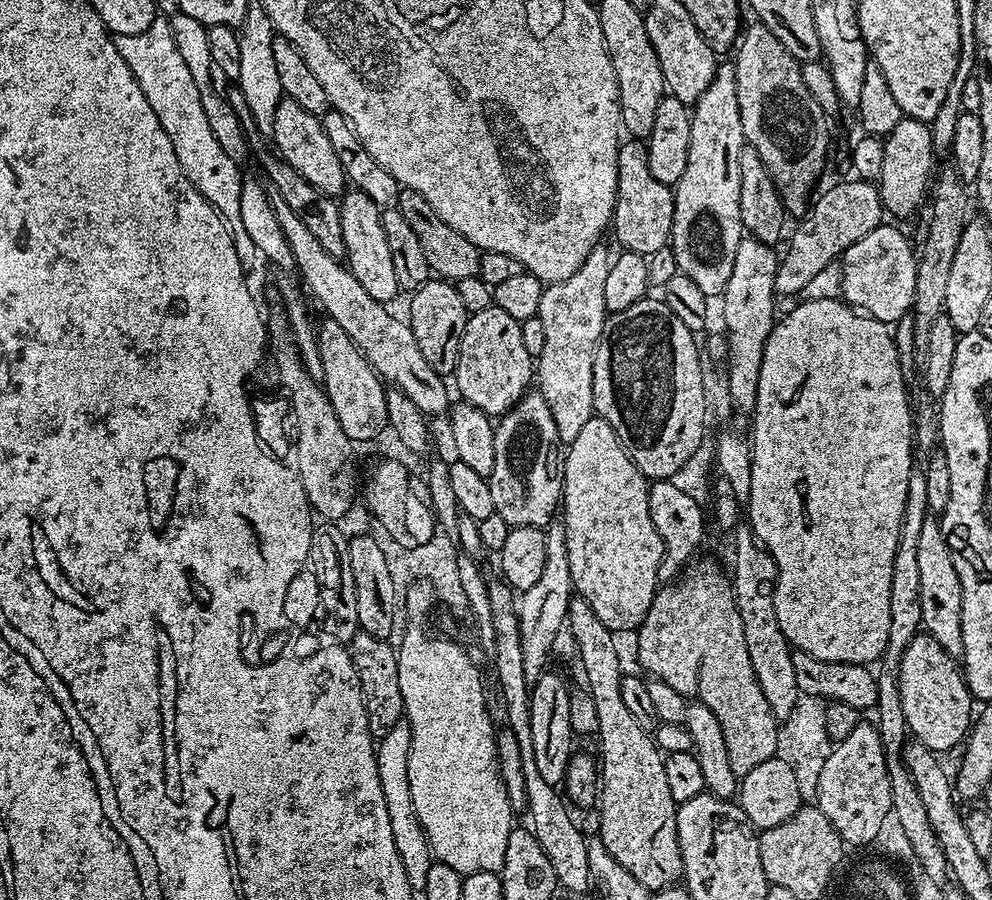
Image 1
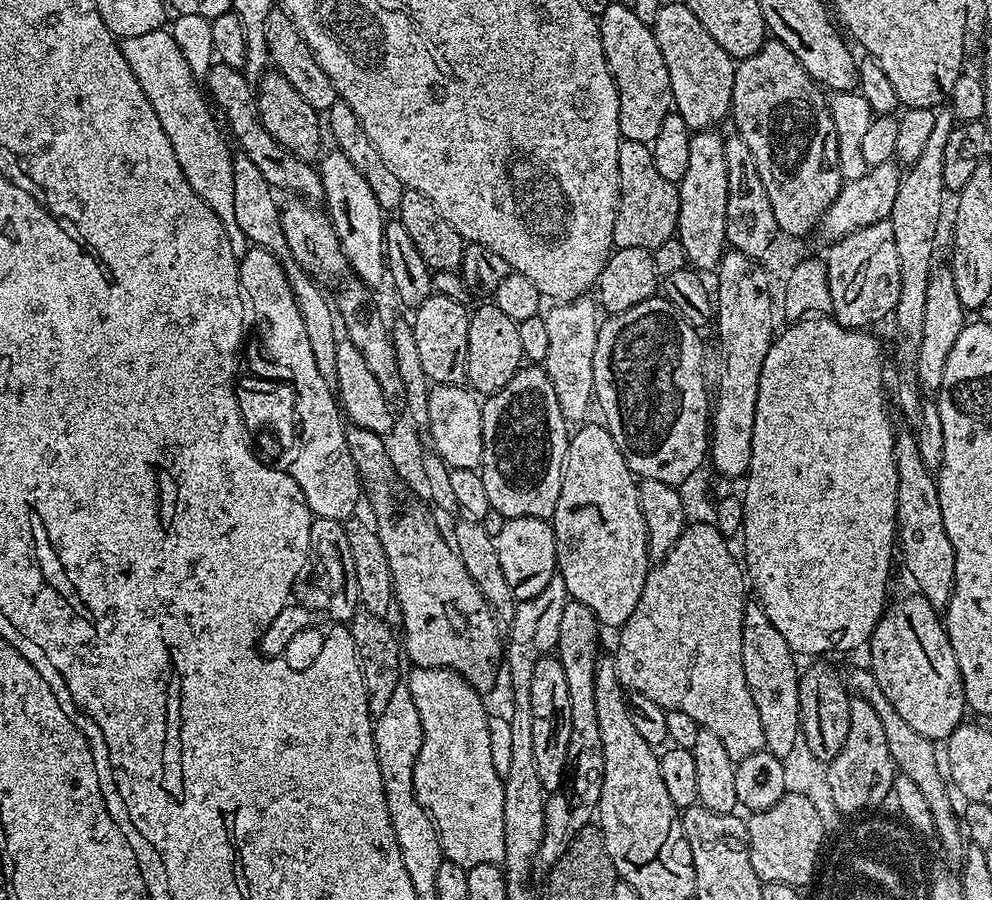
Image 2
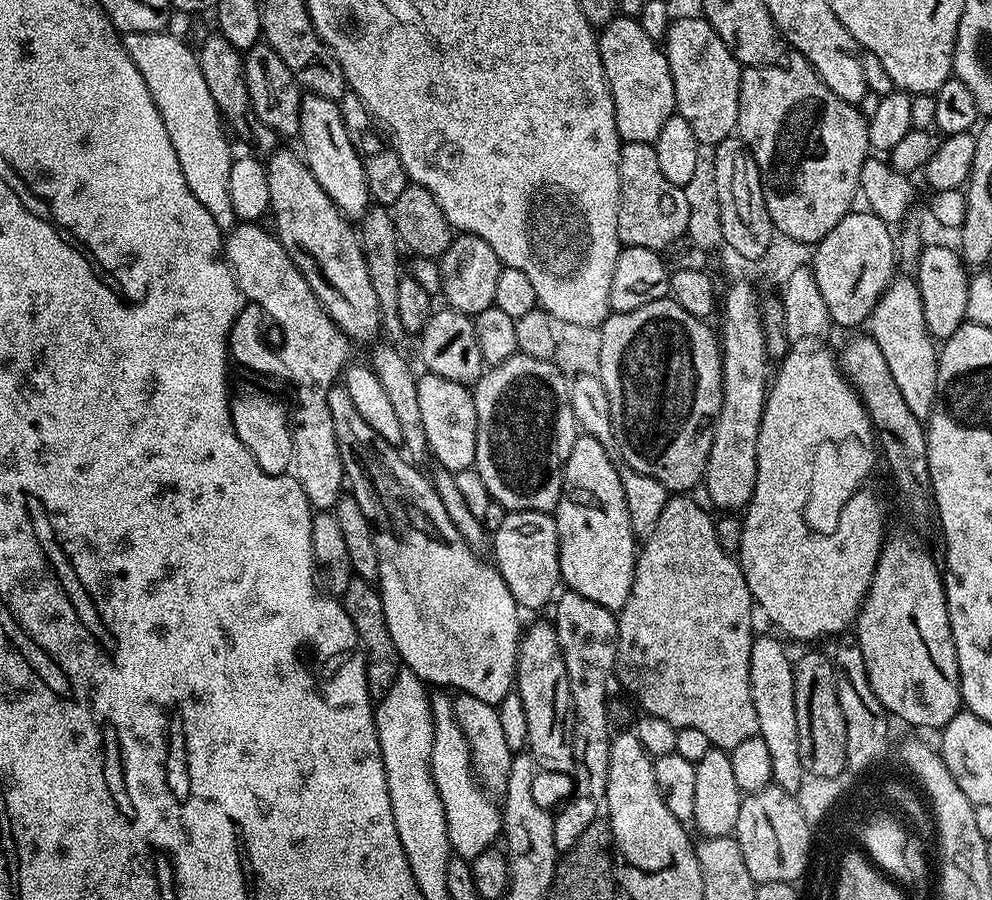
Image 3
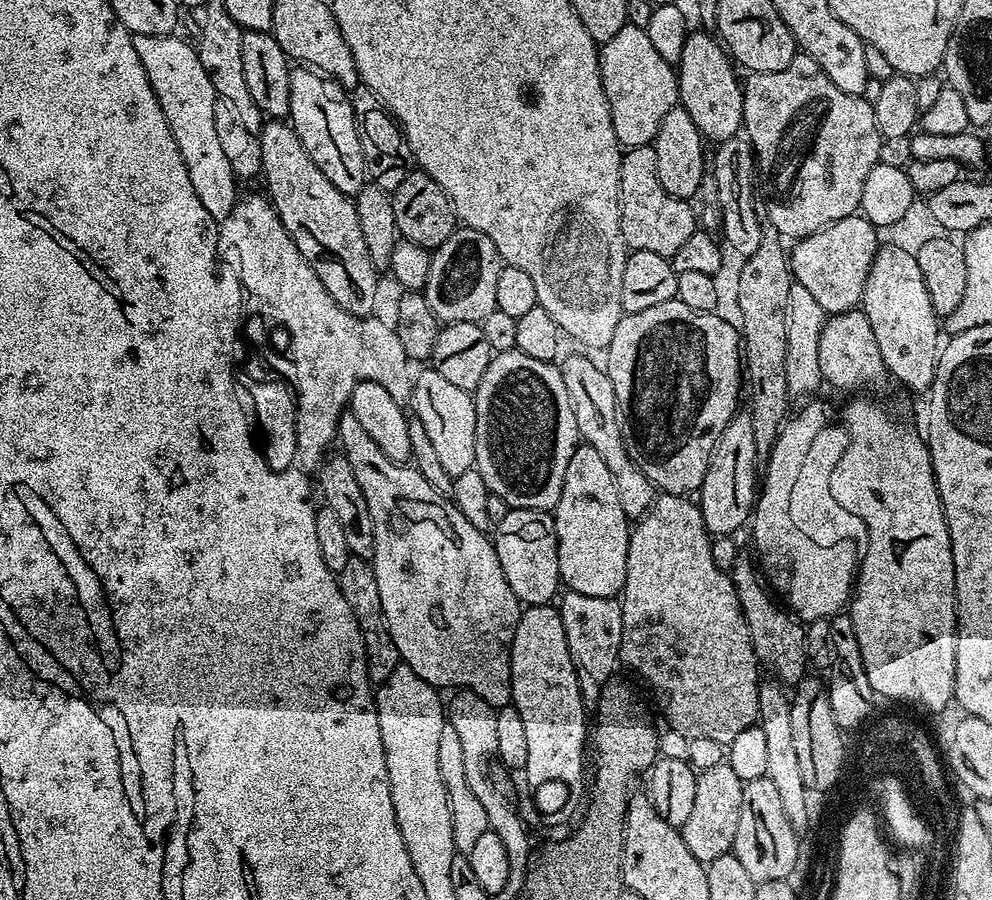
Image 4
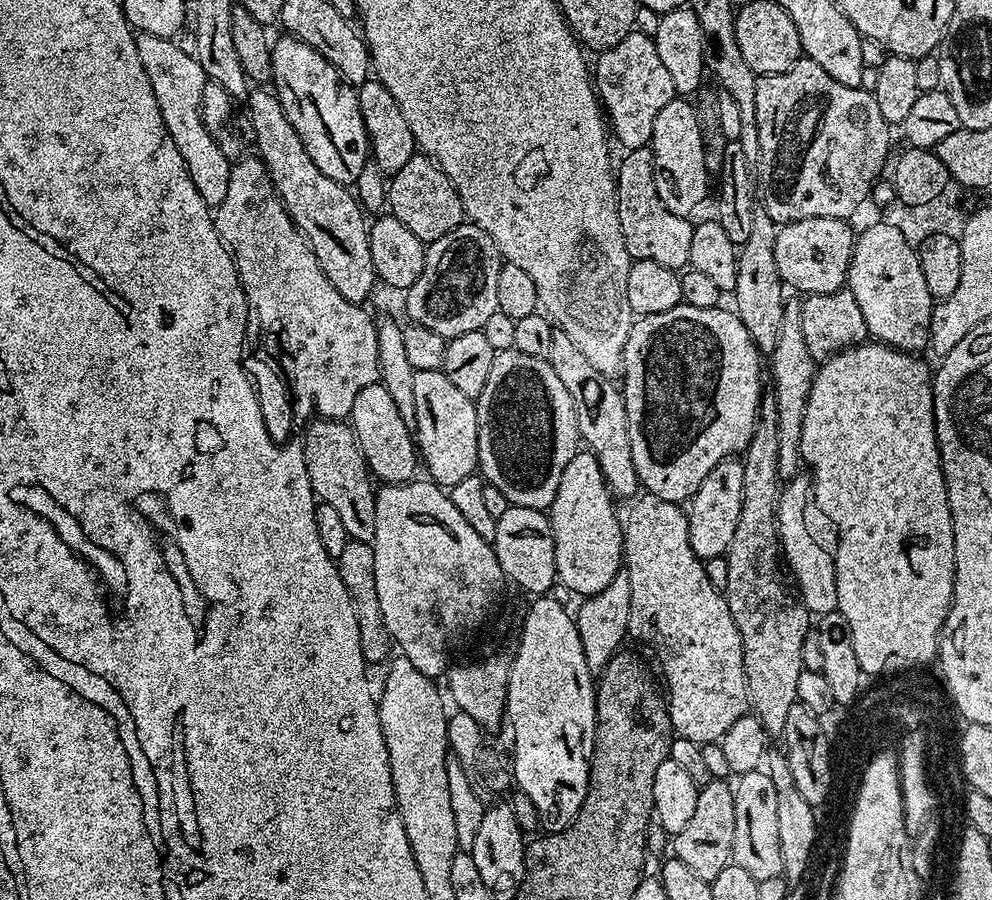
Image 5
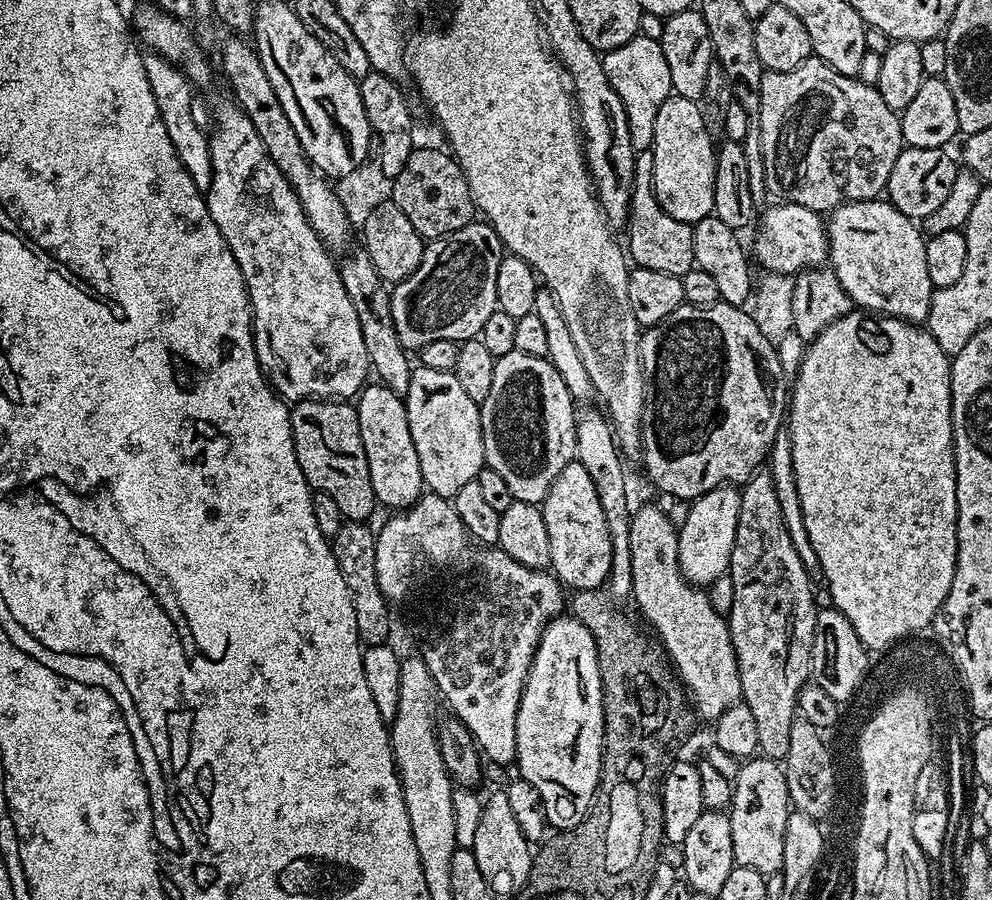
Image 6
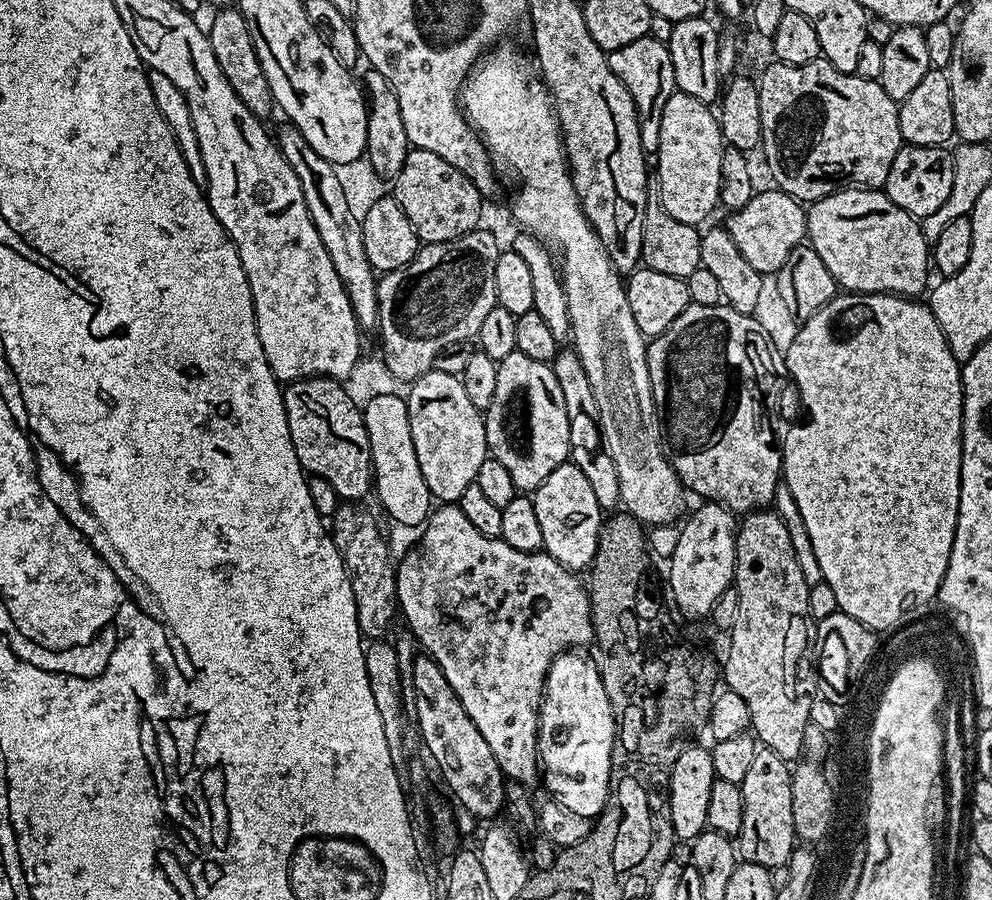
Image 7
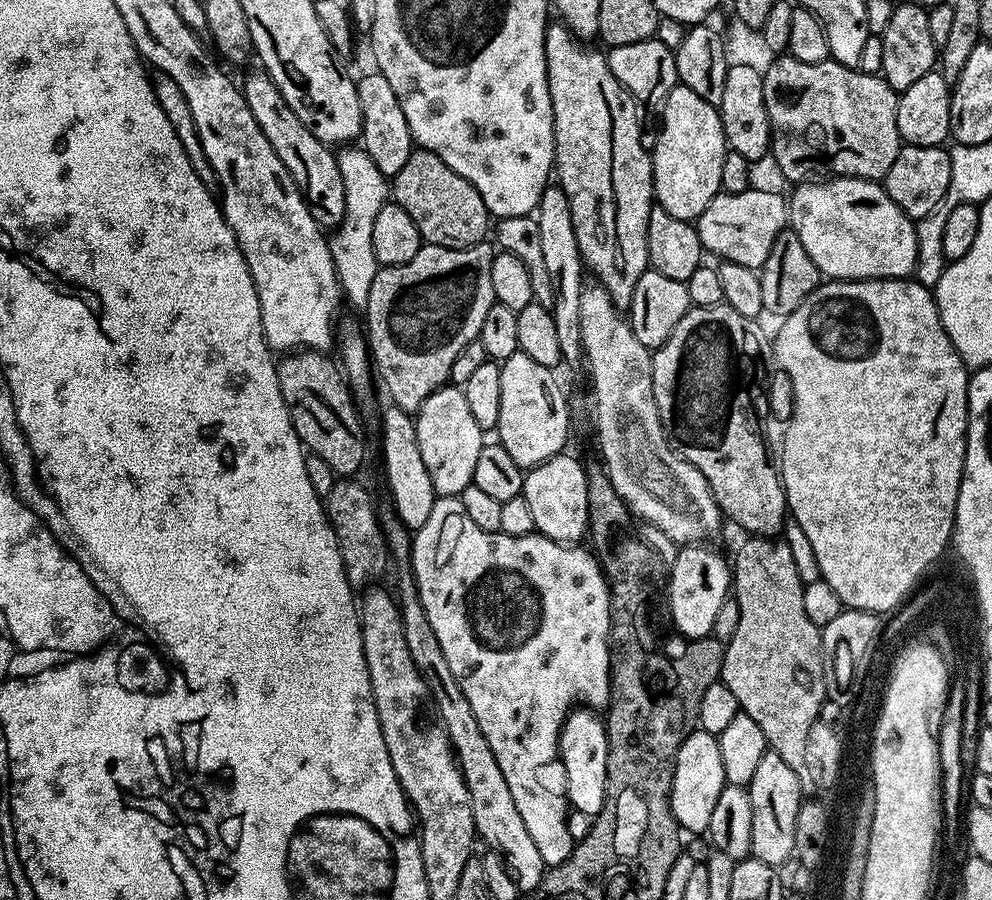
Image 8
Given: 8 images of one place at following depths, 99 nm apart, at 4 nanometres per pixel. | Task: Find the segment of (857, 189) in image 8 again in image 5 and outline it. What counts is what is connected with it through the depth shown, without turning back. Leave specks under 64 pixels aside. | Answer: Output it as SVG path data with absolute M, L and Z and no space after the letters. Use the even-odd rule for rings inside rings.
M892 222L886 224L872 224L864 233L856 236L856 245L852 248L852 257L850 258L850 266L848 267L848 278L846 281L847 291L854 294L854 302L858 302L858 310L862 310L862 318L866 318L866 326L868 327L868 335L873 341L889 344L891 348L899 348L902 352L910 352L913 354L923 353L923 348L929 347L928 331L930 330L930 318L932 317L932 309L934 301L930 290L926 290L926 277L922 275L922 266L920 265L920 253L902 236L901 230L896 228Z

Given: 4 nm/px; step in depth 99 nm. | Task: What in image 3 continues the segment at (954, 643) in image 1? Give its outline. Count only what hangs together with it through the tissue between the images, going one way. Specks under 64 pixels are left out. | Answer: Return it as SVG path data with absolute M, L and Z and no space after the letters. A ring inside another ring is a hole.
M870 334L856 336L841 352L838 352L840 371L848 383L860 395L860 401L868 412L873 429L878 436L878 448L882 460L892 471L892 484L896 487L896 500L904 511L904 516L912 524L928 524L934 520L934 501L930 466L928 465L928 433L925 425L906 407L902 394L886 366L886 357L878 350L878 342Z

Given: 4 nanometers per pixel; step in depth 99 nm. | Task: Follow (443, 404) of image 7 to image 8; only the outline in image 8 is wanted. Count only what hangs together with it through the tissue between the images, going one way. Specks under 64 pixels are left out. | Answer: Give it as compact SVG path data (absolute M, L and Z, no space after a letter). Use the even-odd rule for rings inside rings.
M445 386L430 394L430 398L422 402L414 419L418 450L422 450L422 462L426 462L426 470L437 496L459 496L466 486L473 484L474 466L486 443L485 429L474 422L474 414L470 414L463 387Z

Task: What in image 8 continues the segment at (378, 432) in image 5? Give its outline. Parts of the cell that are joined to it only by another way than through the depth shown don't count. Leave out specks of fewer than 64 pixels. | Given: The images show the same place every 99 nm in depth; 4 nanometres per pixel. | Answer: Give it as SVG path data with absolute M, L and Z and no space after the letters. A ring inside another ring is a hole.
M388 406L380 420L380 452L384 455L384 476L388 479L388 492L392 495L391 507L404 527L415 530L423 526L434 510L437 494L432 485L426 462L422 462L422 450L418 450L418 434L415 419L395 406Z

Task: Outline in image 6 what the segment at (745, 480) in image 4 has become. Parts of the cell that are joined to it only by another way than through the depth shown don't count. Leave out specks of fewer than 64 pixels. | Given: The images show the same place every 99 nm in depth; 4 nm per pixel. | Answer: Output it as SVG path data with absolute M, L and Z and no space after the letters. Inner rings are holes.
M735 487L715 488L688 505L686 522L678 525L678 562L682 574L691 584L709 586L727 573L730 554L734 550L734 534L738 530L740 493Z

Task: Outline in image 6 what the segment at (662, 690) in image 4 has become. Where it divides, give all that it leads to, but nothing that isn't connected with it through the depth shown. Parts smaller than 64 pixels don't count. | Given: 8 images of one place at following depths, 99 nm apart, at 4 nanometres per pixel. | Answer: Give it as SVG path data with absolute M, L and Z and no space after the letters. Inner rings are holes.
M644 504L640 509L633 511L630 516L630 554L632 555L632 595L631 599L636 600L636 604L640 607L643 623L654 633L657 640L664 645L664 651L667 652L671 667L674 669L679 681L684 686L687 699L690 701L690 708L697 717L700 716L708 722L715 722L719 716L726 714L726 710L730 710L730 706L741 703L740 695L740 675L738 674L738 662L734 654L734 646L730 638L730 630L728 629L728 621L718 610L714 610L714 606L710 604L710 598L707 591L703 587L691 584L682 574L680 563L678 562L678 538L676 537L678 528L670 522L667 511L663 507L659 508L656 504Z

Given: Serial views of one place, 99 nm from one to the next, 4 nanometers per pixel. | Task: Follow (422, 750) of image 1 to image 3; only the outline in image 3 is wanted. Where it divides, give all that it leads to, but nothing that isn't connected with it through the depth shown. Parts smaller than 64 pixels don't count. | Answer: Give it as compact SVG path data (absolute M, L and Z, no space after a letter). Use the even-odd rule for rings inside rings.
M438 694L432 696L432 721L434 742L430 754L430 770L438 798L442 798L442 810L446 810L446 834L453 853L470 862L501 839L502 812L497 801L480 787L472 773L470 746L466 742L466 734L462 734L454 718L449 697Z

